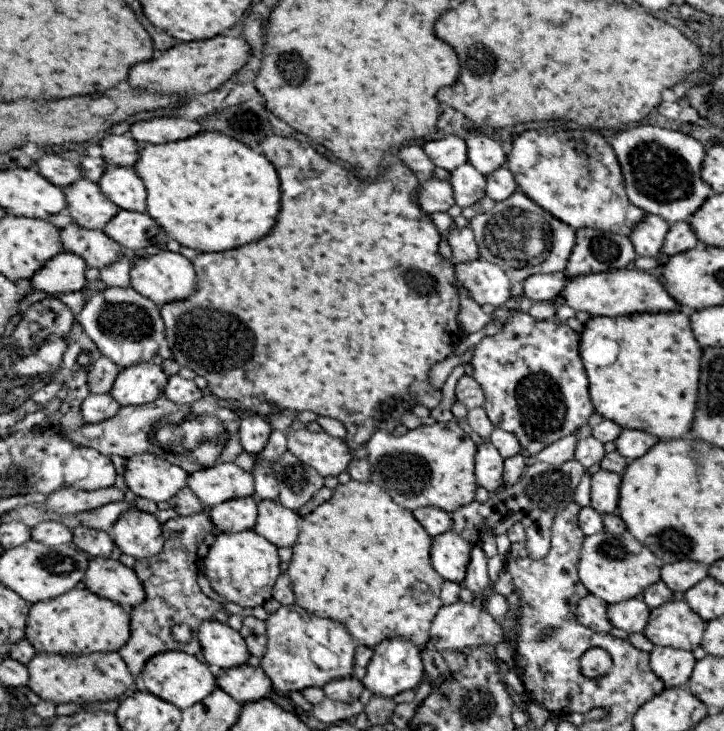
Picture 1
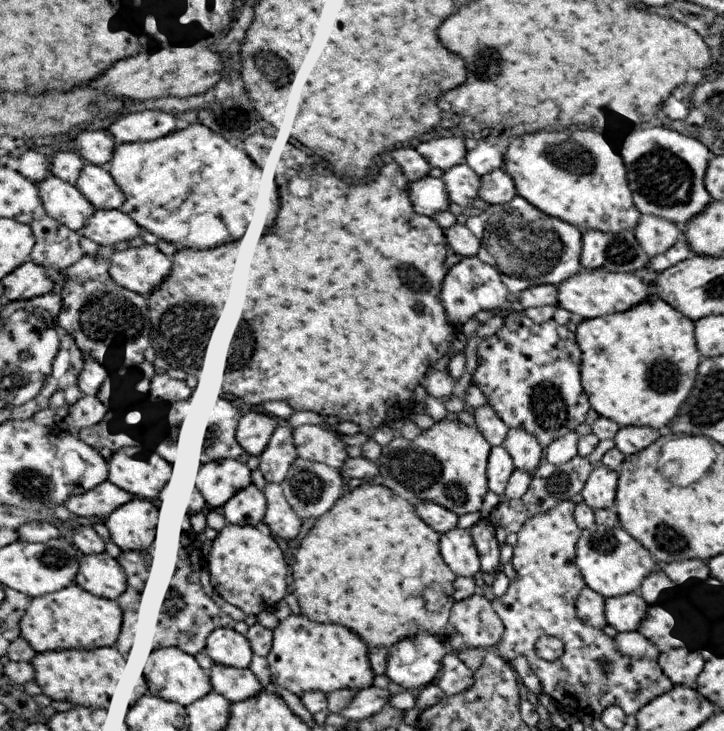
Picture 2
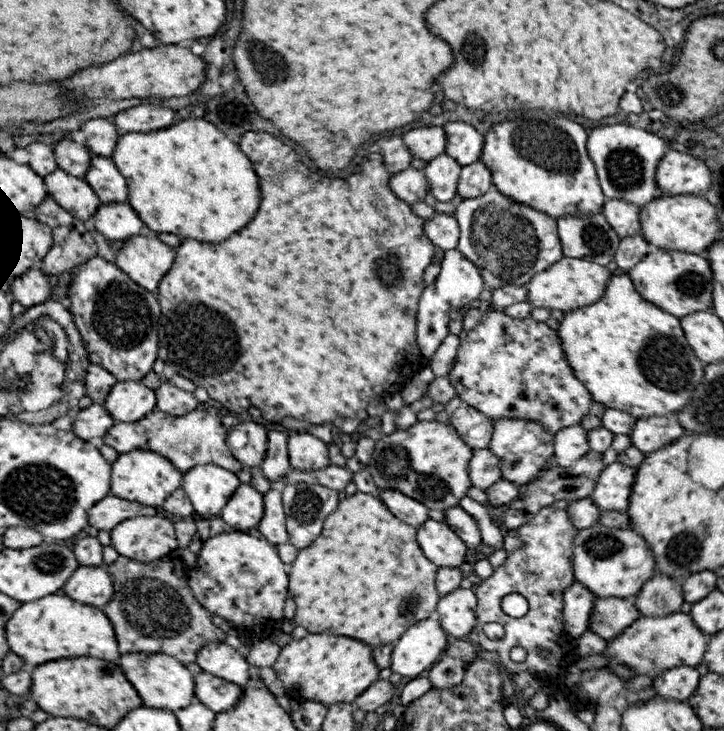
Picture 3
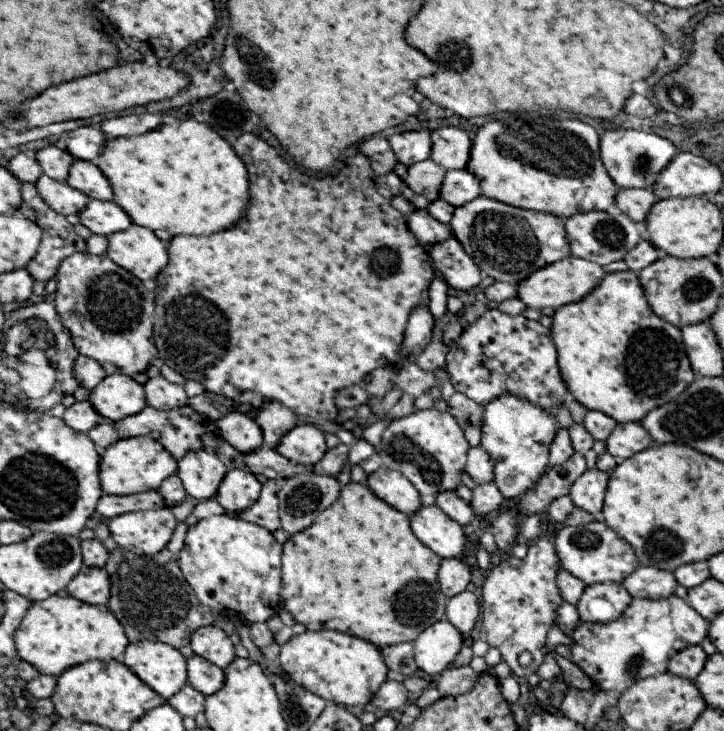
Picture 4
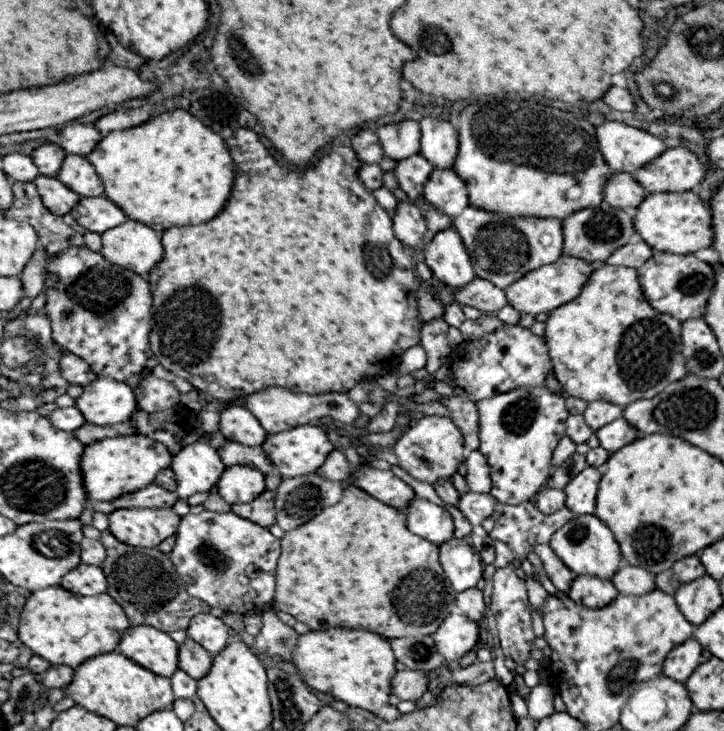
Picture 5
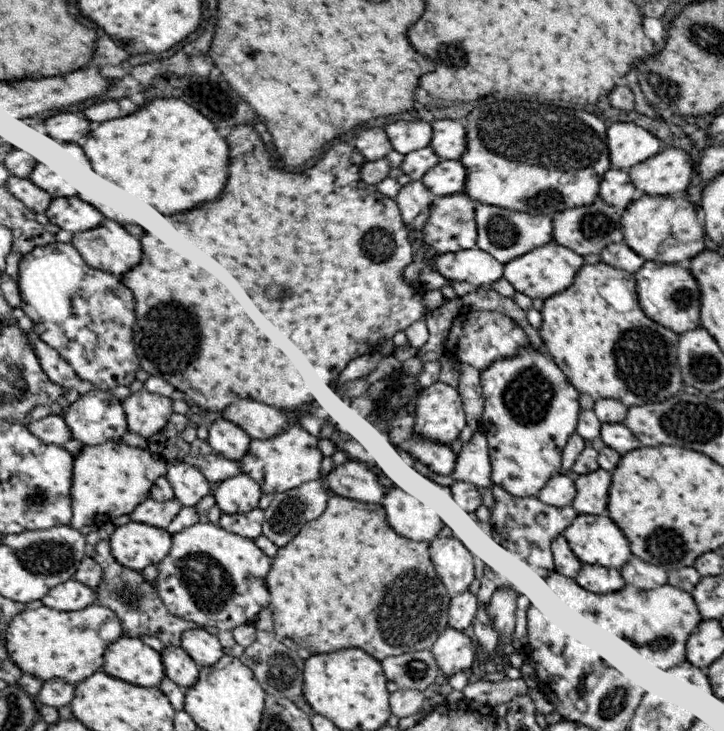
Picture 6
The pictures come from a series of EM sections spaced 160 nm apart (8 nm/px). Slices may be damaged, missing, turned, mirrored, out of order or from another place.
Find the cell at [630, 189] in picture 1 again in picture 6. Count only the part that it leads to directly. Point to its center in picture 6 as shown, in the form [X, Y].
[627, 147]

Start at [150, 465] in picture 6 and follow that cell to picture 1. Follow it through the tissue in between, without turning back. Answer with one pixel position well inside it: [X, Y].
[149, 477]

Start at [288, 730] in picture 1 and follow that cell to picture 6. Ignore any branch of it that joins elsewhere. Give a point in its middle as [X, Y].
[227, 703]

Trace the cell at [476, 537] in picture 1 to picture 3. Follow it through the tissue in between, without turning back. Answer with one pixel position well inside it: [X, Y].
[573, 482]

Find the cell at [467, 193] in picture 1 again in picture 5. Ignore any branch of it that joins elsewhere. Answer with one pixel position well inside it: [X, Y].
[410, 175]

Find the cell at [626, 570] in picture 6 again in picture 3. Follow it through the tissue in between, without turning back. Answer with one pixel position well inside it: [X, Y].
[659, 596]

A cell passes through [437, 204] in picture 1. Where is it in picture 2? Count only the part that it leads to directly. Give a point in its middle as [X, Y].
[428, 195]

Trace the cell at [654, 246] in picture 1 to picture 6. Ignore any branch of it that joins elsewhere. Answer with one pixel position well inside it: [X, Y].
[616, 188]

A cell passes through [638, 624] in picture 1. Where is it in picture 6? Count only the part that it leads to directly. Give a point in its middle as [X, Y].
[599, 580]

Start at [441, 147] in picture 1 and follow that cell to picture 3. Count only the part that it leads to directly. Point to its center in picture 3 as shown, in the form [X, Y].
[429, 143]

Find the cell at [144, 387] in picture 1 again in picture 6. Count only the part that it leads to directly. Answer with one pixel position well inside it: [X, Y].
[99, 418]

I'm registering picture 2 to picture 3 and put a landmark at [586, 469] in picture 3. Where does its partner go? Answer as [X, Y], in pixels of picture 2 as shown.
[574, 469]

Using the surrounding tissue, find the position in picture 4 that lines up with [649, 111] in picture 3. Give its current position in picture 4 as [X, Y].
[669, 113]

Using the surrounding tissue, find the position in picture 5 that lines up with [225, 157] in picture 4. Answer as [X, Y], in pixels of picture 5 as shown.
[224, 152]

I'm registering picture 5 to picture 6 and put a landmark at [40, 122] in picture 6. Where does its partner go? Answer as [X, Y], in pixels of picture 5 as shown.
[42, 131]

